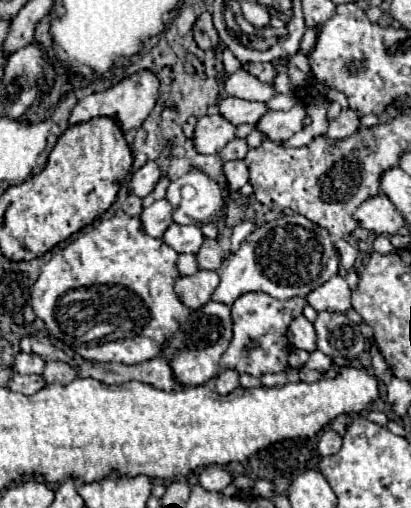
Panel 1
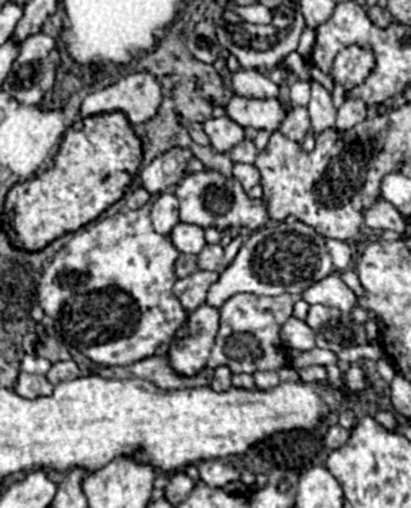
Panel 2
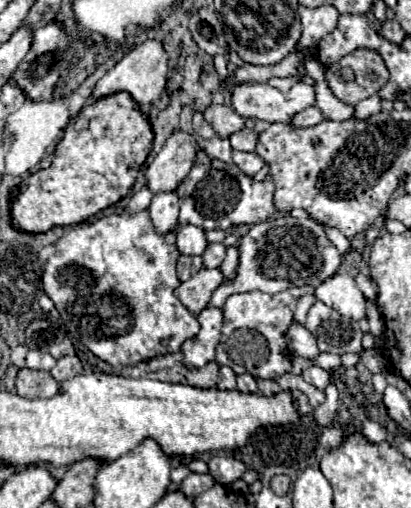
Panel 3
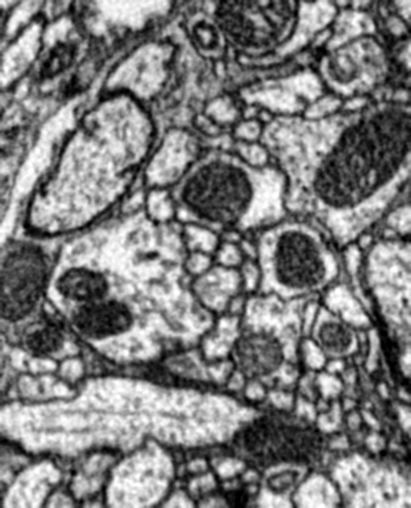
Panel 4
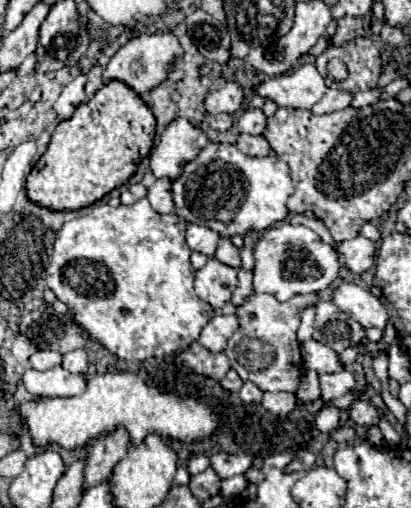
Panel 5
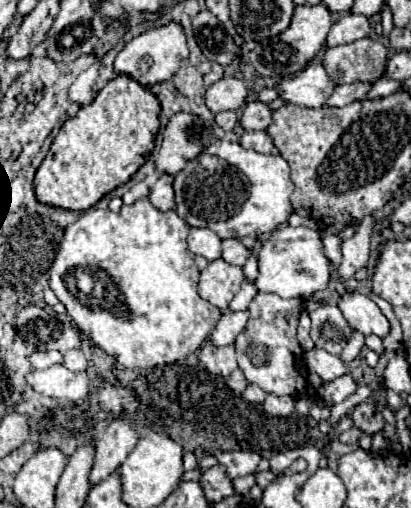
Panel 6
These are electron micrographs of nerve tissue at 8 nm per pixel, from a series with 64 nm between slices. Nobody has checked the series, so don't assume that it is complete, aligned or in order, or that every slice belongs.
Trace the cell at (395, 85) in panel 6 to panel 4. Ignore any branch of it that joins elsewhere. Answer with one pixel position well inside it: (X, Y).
(359, 102)

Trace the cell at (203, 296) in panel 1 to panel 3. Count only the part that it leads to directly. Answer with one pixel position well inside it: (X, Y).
(195, 293)

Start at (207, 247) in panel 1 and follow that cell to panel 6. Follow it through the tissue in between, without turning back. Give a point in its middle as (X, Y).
(233, 253)

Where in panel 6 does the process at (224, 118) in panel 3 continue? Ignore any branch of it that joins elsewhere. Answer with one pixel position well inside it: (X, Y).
(228, 96)

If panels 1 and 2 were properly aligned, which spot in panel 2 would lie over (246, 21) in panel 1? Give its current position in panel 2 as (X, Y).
(248, 24)

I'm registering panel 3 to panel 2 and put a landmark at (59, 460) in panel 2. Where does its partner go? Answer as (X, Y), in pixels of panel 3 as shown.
(54, 461)

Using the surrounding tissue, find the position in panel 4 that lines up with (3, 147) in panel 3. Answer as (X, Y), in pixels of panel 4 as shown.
(12, 159)

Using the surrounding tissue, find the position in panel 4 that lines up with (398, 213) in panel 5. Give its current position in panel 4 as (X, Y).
(393, 217)

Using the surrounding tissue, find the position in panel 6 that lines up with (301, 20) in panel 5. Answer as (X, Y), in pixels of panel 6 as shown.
(303, 21)

